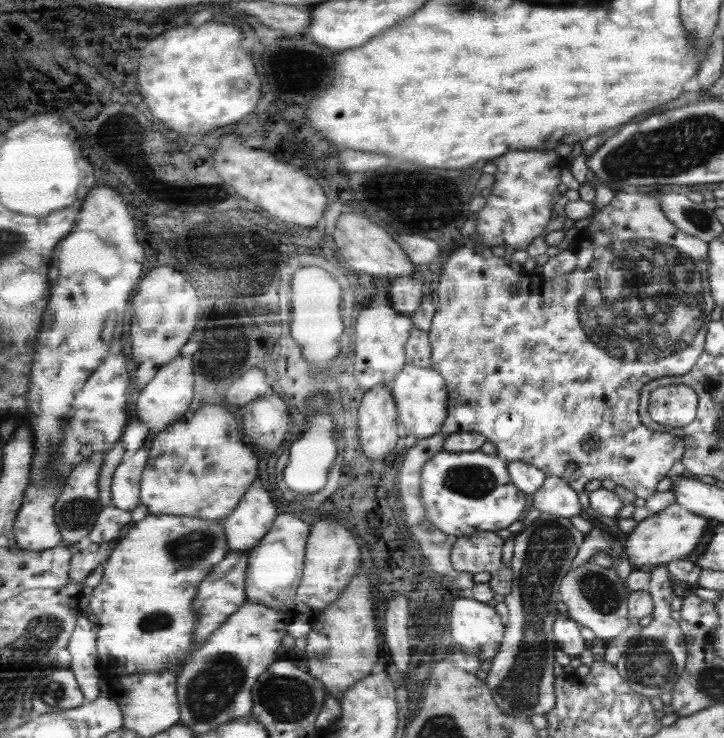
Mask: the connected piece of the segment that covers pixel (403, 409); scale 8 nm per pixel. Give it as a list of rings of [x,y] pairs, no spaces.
[[[408,364],[398,376],[395,376],[391,386],[403,429],[418,440],[440,432],[448,416],[448,388],[442,373],[436,372],[432,366],[424,368]]]

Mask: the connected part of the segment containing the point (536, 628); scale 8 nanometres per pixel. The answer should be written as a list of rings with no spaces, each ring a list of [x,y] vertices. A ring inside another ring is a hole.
[[[540,511],[540,516],[534,522],[514,535],[515,543],[511,561],[512,590],[504,599],[508,607],[508,620],[504,624],[504,640],[491,661],[492,666],[490,666],[486,678],[486,683],[491,688],[491,693],[494,694],[494,700],[499,708],[508,715],[530,717],[540,714],[540,716],[544,716],[551,712],[556,705],[554,663],[559,645],[553,636],[554,614],[556,614],[556,602],[561,600],[559,596],[560,580],[569,571],[584,537],[585,535],[572,525],[570,518],[544,511]]]

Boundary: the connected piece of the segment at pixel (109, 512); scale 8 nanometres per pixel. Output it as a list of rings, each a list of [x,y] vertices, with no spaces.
[[[108,506],[99,516],[98,522],[89,536],[88,543],[110,542],[118,538],[125,524],[132,524],[132,512]]]

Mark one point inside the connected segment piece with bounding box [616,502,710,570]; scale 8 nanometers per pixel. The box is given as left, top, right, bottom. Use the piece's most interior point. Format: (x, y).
(660, 538)

